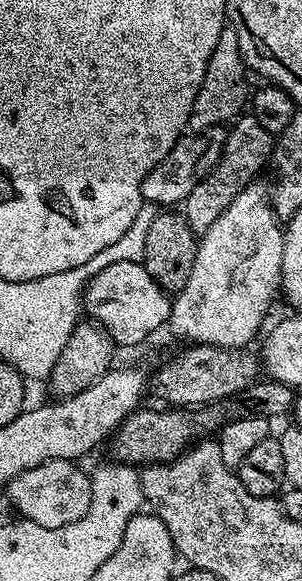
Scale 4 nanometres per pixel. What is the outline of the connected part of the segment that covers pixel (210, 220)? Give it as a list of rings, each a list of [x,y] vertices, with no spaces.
[[[241,115],[228,126],[223,143],[223,151],[215,163],[215,167],[195,187],[191,187],[191,195],[187,195],[183,202],[183,212],[191,231],[198,235],[206,233],[231,207],[235,195],[243,191],[250,183],[258,180],[261,168],[270,164],[275,148],[274,134],[267,132],[252,115]]]

